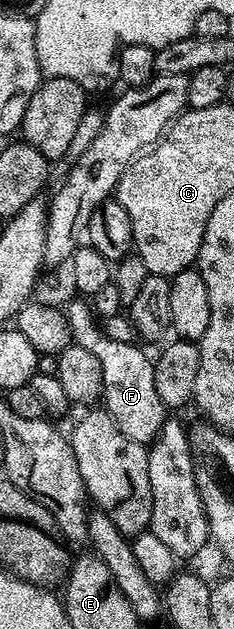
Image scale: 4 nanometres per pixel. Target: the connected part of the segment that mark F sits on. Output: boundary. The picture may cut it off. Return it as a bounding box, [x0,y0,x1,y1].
[64,298,168,446]

